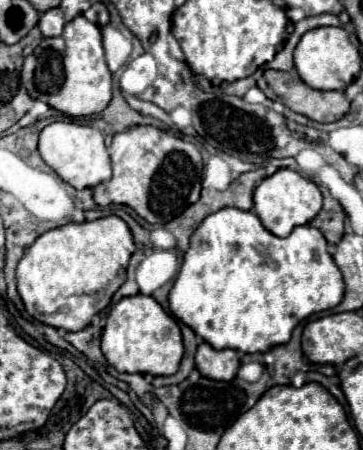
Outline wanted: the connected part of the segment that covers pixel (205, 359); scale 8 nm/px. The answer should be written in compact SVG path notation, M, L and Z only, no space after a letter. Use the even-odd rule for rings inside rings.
M202 343L196 351L196 369L214 381L230 381L240 369L240 353L232 349L216 351L208 343Z

